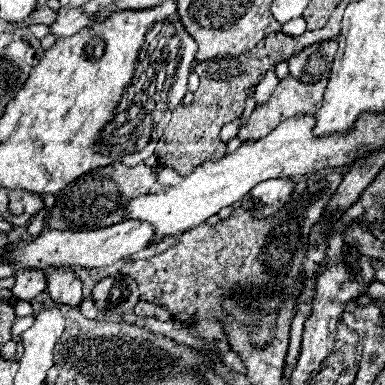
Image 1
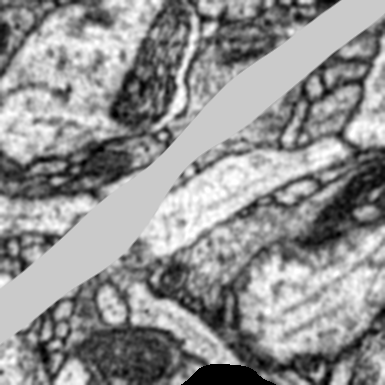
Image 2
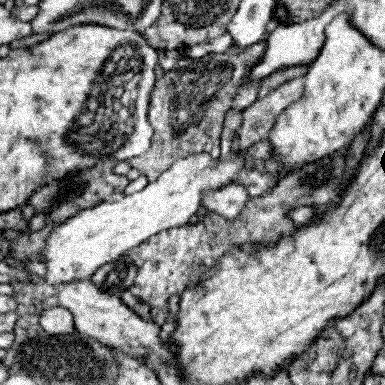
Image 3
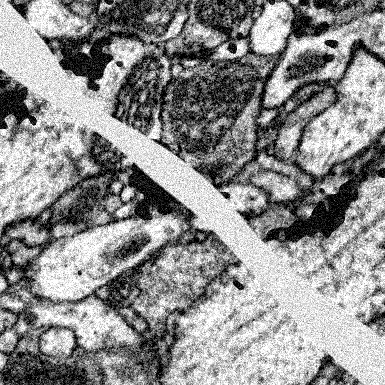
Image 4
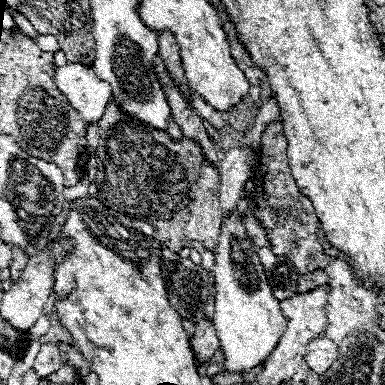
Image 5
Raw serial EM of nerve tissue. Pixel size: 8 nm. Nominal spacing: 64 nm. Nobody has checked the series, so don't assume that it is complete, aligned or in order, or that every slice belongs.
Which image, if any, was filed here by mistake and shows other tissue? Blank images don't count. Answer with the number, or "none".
none

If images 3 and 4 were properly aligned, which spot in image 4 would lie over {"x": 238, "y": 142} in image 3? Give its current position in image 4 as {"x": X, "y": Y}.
{"x": 273, "y": 143}

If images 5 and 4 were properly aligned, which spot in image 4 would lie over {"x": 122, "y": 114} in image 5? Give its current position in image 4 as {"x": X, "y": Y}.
{"x": 256, "y": 73}

